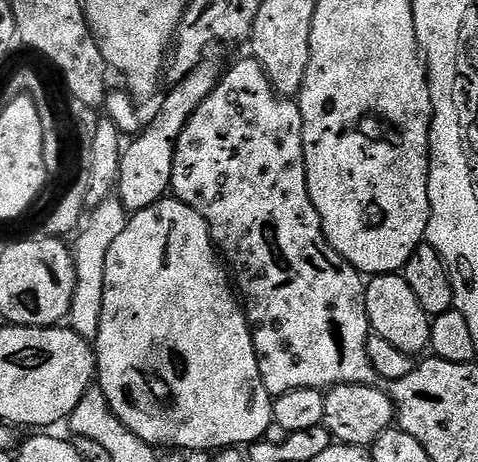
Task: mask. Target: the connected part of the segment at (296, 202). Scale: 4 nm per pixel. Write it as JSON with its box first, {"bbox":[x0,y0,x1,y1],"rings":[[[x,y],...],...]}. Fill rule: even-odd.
{"bbox":[170,58,376,397],"rings":[[[253,58],[238,60],[227,72],[225,69],[221,73],[216,90],[212,90],[212,94],[208,94],[208,98],[204,98],[202,105],[190,116],[190,121],[186,123],[186,128],[180,134],[178,145],[176,145],[170,192],[173,199],[192,206],[192,210],[196,210],[200,218],[204,218],[204,222],[210,227],[210,237],[214,240],[215,249],[220,253],[221,259],[225,261],[228,268],[230,263],[229,271],[240,293],[246,320],[250,323],[250,333],[254,339],[254,349],[260,366],[260,378],[271,397],[283,396],[288,390],[301,388],[329,390],[338,384],[375,383],[376,377],[368,362],[366,350],[366,340],[372,333],[370,319],[366,313],[366,284],[363,273],[357,272],[347,260],[340,258],[340,254],[336,254],[336,250],[332,250],[332,246],[326,241],[320,214],[316,214],[316,206],[312,206],[312,198],[308,194],[304,142],[302,141],[302,115],[293,99],[279,96],[275,92],[258,60]]]}

